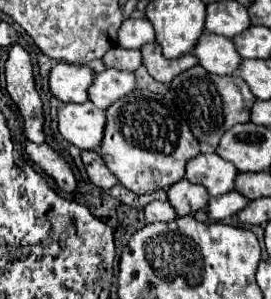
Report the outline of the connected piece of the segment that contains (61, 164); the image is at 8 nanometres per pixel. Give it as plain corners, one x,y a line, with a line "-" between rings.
26,142
26,154
34,164
38,164
48,176
52,176
56,180
60,190
64,190
64,192
76,190
76,178
74,178
70,164
50,144

